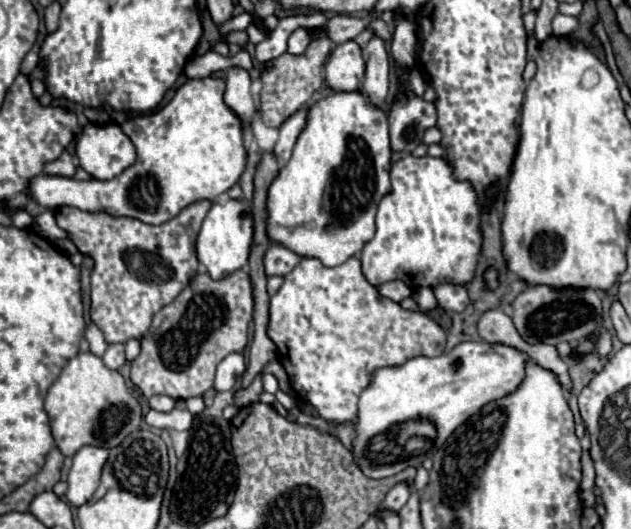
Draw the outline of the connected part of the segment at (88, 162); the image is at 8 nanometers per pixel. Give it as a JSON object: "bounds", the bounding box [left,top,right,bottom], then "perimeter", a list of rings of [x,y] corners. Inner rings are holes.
{"bounds":[75,122,137,180],"perimeter":[[[109,122],[109,124],[87,124],[83,130],[81,130],[81,136],[77,138],[77,146],[75,146],[75,154],[79,158],[79,166],[89,172],[93,178],[97,180],[111,180],[115,176],[119,176],[125,168],[129,168],[135,158],[137,158],[137,152],[135,152],[135,146],[133,142],[129,140],[129,136],[121,130],[119,124],[115,122]]]}

